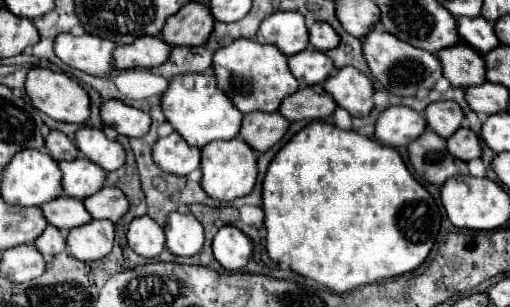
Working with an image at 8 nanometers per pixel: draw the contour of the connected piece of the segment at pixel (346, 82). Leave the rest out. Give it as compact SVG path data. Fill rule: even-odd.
M352 66L340 68L324 84L324 90L334 98L334 102L348 110L352 116L368 116L372 110L372 82L362 72Z

